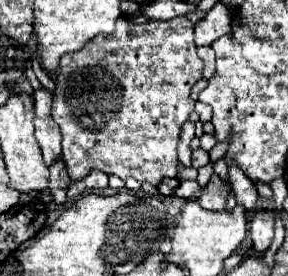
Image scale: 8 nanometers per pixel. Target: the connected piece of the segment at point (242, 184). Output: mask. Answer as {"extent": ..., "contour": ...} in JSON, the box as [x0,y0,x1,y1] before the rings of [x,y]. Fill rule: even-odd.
{"extent":[230,167,258,211],"contour":[[[230,167],[230,181],[232,181],[232,189],[236,193],[236,201],[238,205],[242,205],[246,211],[254,211],[256,209],[256,201],[258,201],[258,191],[254,187],[252,181],[248,181],[248,177],[244,177],[240,173],[240,169]]]}

